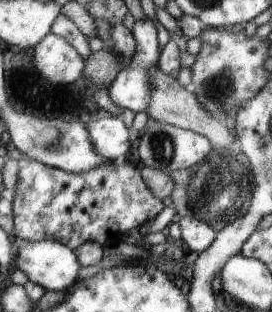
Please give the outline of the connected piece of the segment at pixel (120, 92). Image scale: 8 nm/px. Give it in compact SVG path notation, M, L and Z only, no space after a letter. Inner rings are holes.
M150 18L136 20L131 33L137 41L137 49L128 67L119 72L117 77L109 85L109 99L123 109L131 109L133 113L145 112L150 100L152 82L148 80L148 75L153 68L158 68L160 57L159 43L157 42L157 25Z

